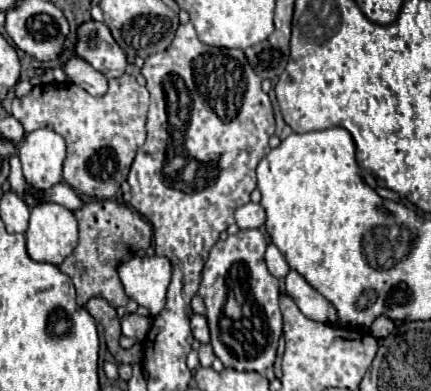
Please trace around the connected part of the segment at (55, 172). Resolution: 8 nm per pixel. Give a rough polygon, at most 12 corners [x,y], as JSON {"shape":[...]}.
{"shape":[[39,128],[19,144],[33,188],[61,182],[65,140]]}

